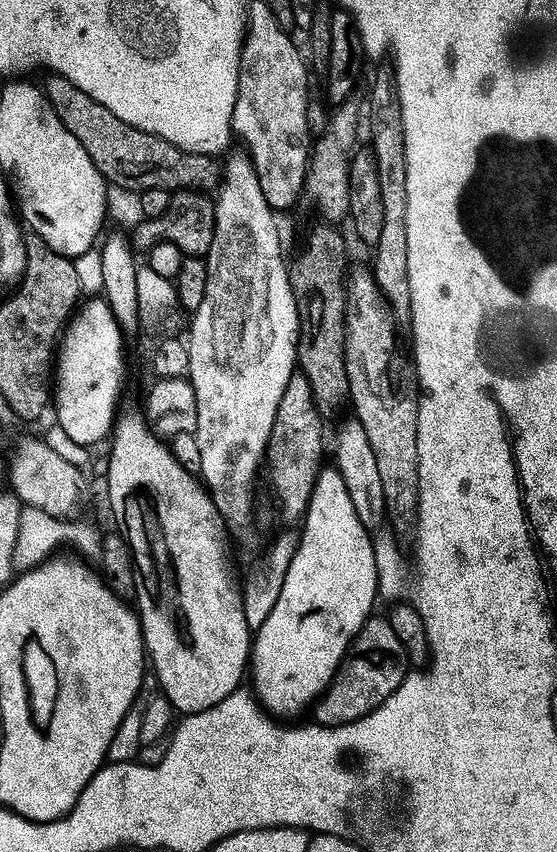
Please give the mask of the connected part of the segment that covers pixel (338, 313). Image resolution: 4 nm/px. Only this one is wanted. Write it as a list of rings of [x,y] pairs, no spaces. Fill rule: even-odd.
[[[319,222],[308,232],[308,237],[304,240],[304,249],[296,256],[296,261],[291,261],[288,269],[288,277],[290,278],[290,286],[292,287],[292,293],[294,294],[294,302],[296,303],[296,309],[298,310],[298,318],[300,319],[300,336],[296,340],[296,363],[299,371],[304,373],[304,376],[310,382],[310,390],[314,394],[316,404],[320,407],[321,413],[329,414],[340,403],[345,403],[348,395],[348,375],[346,374],[346,362],[344,361],[344,313],[346,311],[346,273],[349,271],[350,265],[348,265],[348,248],[344,245],[344,236],[339,232],[337,225],[332,222]]]

